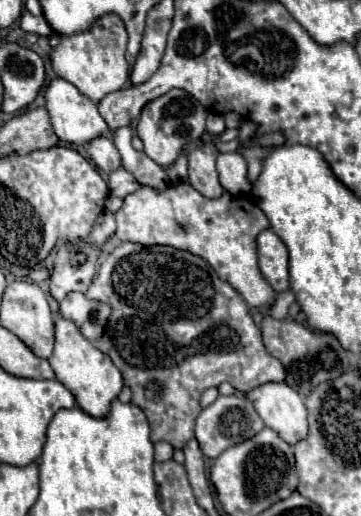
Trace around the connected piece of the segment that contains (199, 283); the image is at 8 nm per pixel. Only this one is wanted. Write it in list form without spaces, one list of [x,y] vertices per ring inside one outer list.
[[[122,242],[102,262],[86,296],[112,306],[106,336],[100,336],[94,346],[108,354],[114,366],[122,372],[124,382],[132,390],[132,404],[140,406],[148,418],[152,442],[164,440],[180,450],[190,438],[194,438],[194,422],[200,414],[198,400],[206,388],[230,382],[236,390],[250,392],[268,382],[284,382],[284,366],[266,352],[262,332],[254,324],[244,298],[200,256],[172,246]]]

